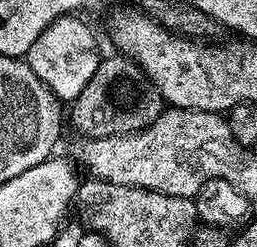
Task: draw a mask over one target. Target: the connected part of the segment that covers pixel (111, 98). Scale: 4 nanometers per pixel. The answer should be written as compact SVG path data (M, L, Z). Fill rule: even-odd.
M106 56L98 62L95 75L80 95L71 102L68 121L86 139L117 137L123 133L139 133L160 116L164 108L158 88L146 78L146 72L131 57Z

